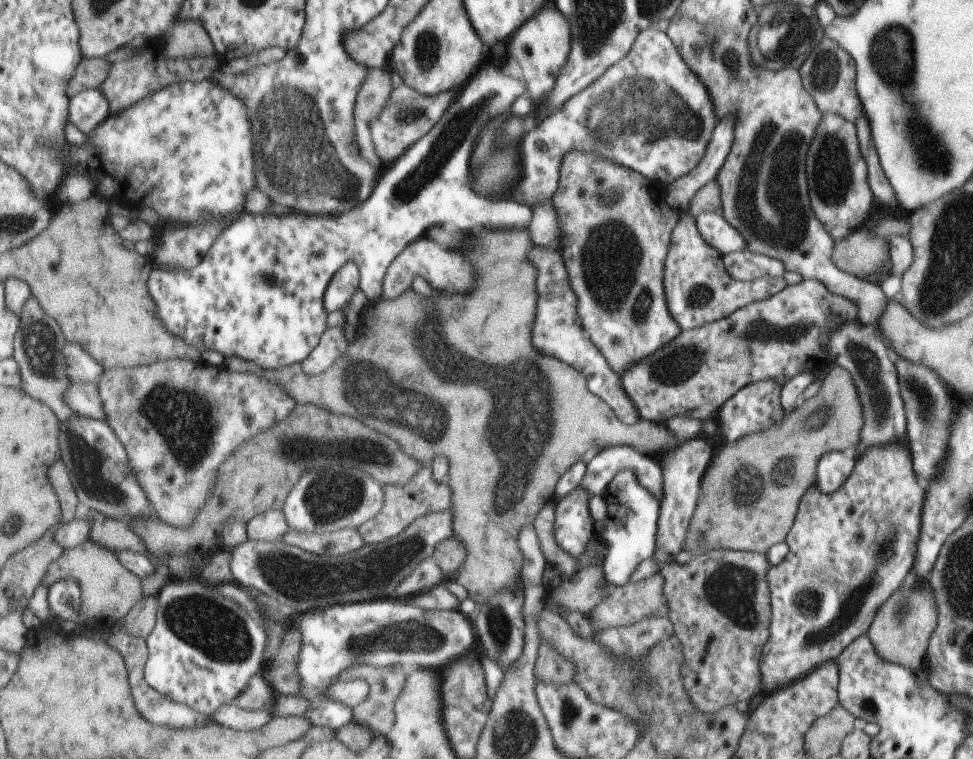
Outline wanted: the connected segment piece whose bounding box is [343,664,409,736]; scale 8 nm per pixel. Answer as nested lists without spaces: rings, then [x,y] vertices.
[[[360,664],[354,668],[348,668],[344,672],[344,680],[365,680],[369,684],[368,696],[358,704],[358,724],[370,728],[373,734],[387,734],[396,722],[396,702],[405,690],[406,683],[409,682],[408,672],[402,666],[373,667]]]

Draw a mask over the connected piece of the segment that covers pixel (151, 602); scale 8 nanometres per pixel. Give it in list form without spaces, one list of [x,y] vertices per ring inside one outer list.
[[[148,594],[144,596],[144,600],[140,600],[130,614],[126,616],[126,620],[117,628],[126,632],[130,632],[132,636],[149,639],[158,626],[158,612],[160,610],[160,602],[158,602],[158,594]]]

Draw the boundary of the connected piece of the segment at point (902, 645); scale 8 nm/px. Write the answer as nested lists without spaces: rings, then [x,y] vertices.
[[[912,580],[912,586],[904,586],[902,592],[898,590],[881,607],[867,635],[882,657],[912,671],[924,666],[928,640],[934,634],[936,626],[938,626],[938,604],[932,594],[932,586],[928,582]]]

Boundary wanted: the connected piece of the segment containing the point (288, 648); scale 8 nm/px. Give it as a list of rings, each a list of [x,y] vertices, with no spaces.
[[[294,627],[294,630],[286,636],[286,642],[282,644],[281,655],[278,656],[278,660],[272,664],[270,670],[264,670],[264,676],[268,684],[271,684],[279,694],[298,695],[302,692],[302,678],[300,678],[300,672],[298,672],[300,652],[302,652],[300,648],[302,646],[304,646],[304,634],[302,634],[300,628],[296,629]]]

